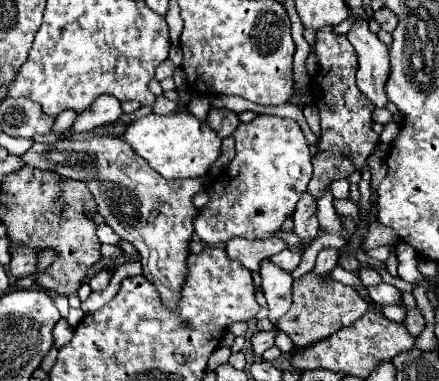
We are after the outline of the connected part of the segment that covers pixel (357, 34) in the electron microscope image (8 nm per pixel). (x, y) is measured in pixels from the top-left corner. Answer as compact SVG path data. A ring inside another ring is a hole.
M359 20L349 32L347 38L355 46L359 56L359 70L357 70L357 86L359 90L373 100L376 108L384 108L389 102L385 96L385 82L391 72L389 62L389 48L369 32L367 20Z

